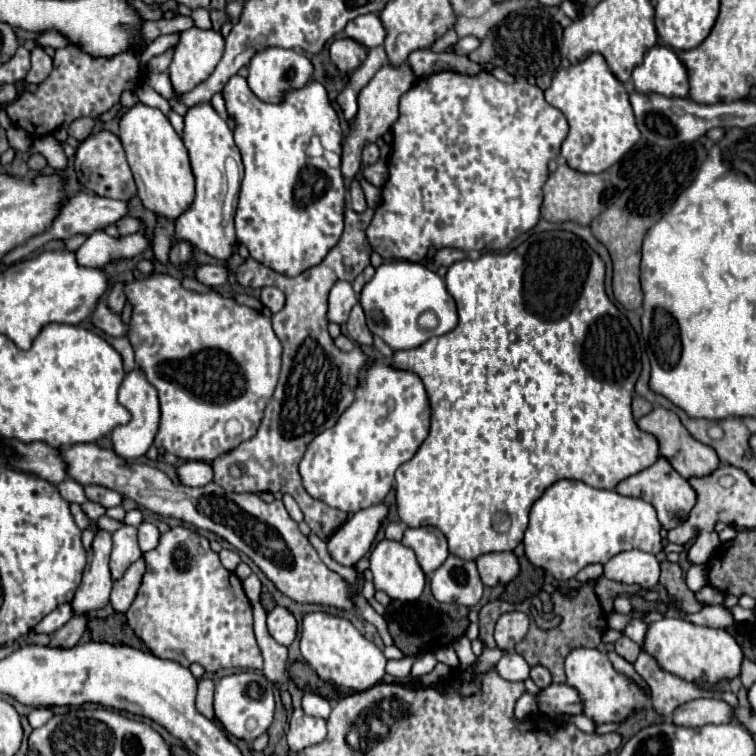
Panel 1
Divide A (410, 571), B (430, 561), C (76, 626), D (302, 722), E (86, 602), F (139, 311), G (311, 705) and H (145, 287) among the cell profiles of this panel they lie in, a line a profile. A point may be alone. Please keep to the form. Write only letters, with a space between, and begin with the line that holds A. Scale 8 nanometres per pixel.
A
B
C
D
E
F H
G

